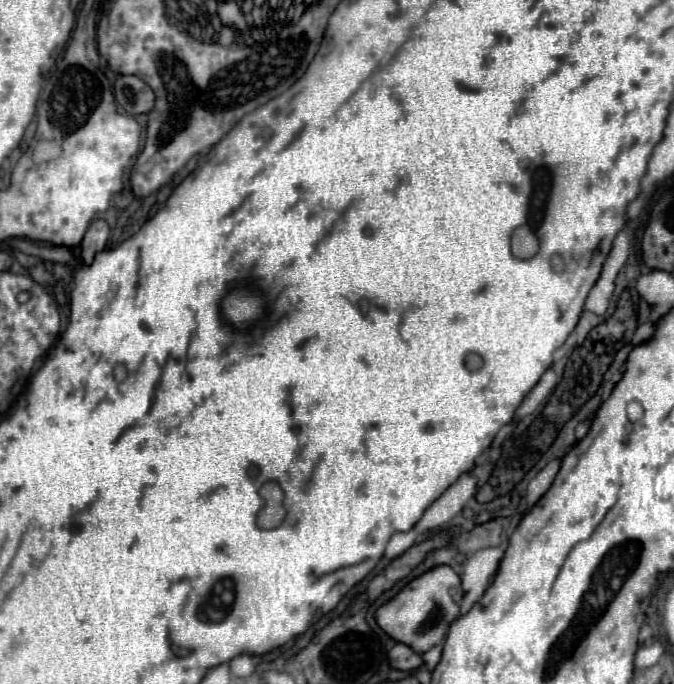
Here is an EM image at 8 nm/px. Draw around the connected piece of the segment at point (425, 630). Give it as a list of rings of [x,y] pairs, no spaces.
[[[448,565],[432,567],[406,583],[396,597],[376,609],[374,619],[394,641],[408,645],[414,653],[424,653],[430,647],[444,641],[450,623],[458,617],[458,605],[462,601],[462,585],[456,571]]]

